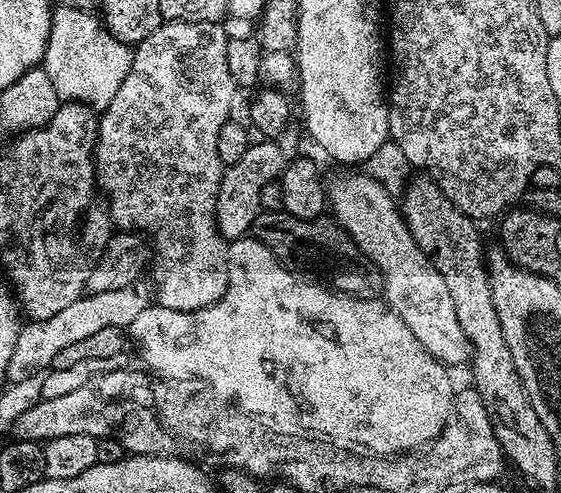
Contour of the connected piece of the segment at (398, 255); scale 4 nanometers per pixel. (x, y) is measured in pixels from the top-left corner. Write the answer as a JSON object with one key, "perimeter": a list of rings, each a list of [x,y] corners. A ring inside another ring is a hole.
{"perimeter":[[[369,173],[362,175],[342,175],[334,184],[328,187],[328,207],[333,218],[346,230],[350,240],[353,241],[363,255],[374,264],[374,268],[382,275],[382,295],[385,302],[399,315],[412,329],[412,334],[432,357],[436,357],[442,363],[453,365],[462,363],[471,358],[472,352],[468,337],[464,335],[464,329],[460,329],[460,321],[456,317],[456,305],[452,305],[452,293],[448,293],[448,285],[444,285],[444,277],[432,265],[432,261],[416,245],[412,233],[406,228],[406,222],[402,219],[399,204],[391,192],[383,186],[379,179],[374,179]]]}

